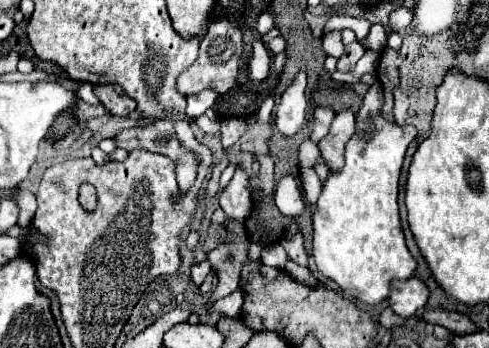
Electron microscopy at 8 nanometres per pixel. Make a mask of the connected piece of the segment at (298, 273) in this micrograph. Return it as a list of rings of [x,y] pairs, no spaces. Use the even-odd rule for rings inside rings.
[[[289,261],[289,265],[285,267],[285,271],[289,271],[291,277],[293,277],[295,281],[303,283],[303,285],[309,285],[309,287],[317,287],[317,285],[319,285],[319,281],[313,277],[313,273],[311,273],[307,267],[301,267],[301,265],[293,263],[293,261]]]

